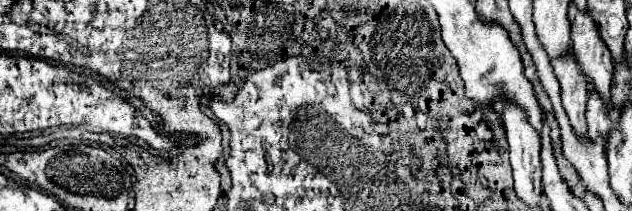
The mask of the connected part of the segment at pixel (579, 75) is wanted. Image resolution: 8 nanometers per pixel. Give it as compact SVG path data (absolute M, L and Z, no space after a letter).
M572 51L556 59L556 63L552 65L562 87L562 103L564 103L564 109L568 111L570 123L578 135L584 135L588 129L584 121L586 99L588 99L588 79L584 79L584 73L580 71L580 67L576 67L576 61L572 59Z

